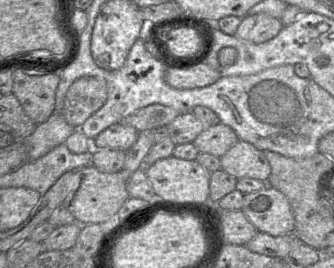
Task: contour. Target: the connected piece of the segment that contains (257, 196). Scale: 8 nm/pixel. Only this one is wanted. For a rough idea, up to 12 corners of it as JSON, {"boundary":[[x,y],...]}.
{"boundary":[[269,185],[244,194],[242,212],[258,232],[294,233],[287,197]]}

